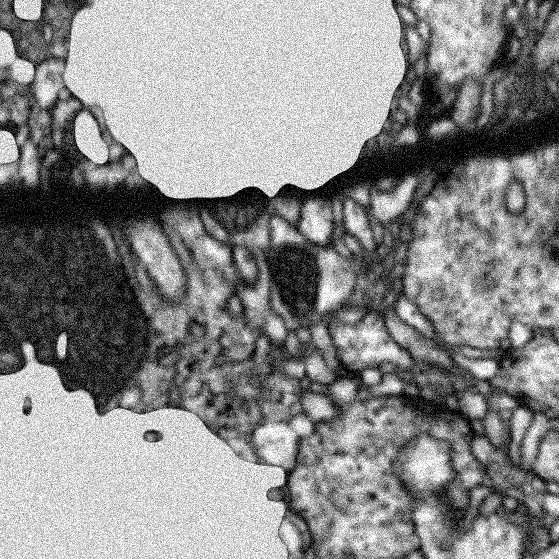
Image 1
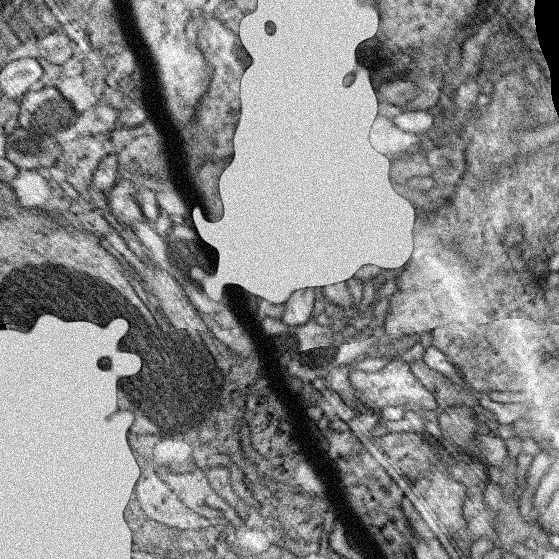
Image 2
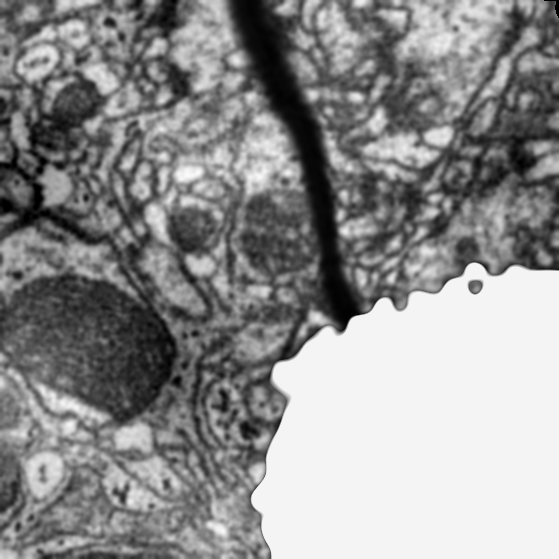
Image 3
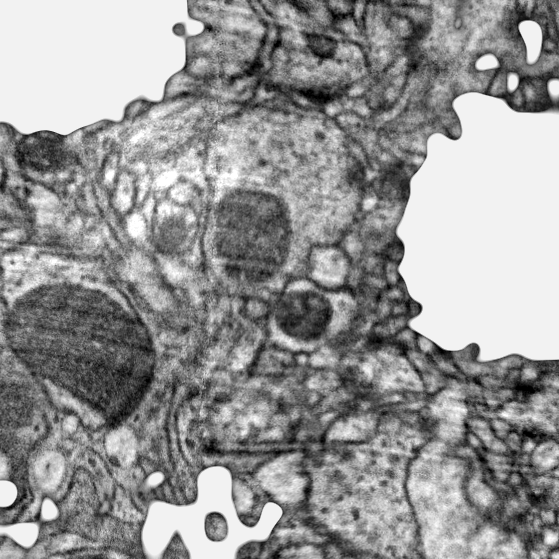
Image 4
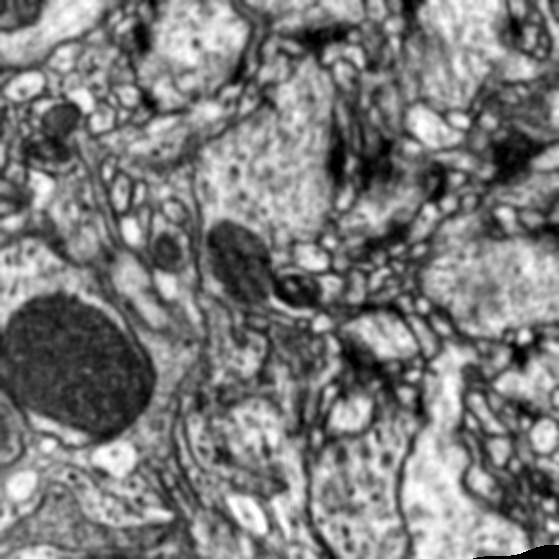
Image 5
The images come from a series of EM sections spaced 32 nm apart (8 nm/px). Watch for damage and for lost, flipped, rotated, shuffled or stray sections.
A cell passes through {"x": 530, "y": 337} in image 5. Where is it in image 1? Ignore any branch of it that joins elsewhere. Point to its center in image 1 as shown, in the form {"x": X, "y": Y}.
{"x": 521, "y": 333}

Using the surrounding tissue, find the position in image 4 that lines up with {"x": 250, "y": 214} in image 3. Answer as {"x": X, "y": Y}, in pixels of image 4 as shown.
{"x": 222, "y": 216}

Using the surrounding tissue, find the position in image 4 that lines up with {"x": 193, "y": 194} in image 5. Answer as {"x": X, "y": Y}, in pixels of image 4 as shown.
{"x": 205, "y": 170}

